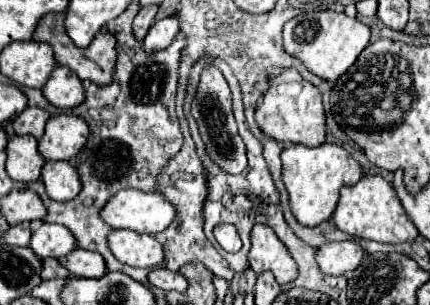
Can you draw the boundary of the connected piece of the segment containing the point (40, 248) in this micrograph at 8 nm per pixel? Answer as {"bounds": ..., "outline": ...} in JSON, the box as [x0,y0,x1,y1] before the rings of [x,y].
{"bounds":[29,224,77,260],"outline":[[[43,224],[33,232],[29,248],[43,260],[49,256],[61,258],[77,248],[77,240],[73,240],[73,234],[61,224]]]}

